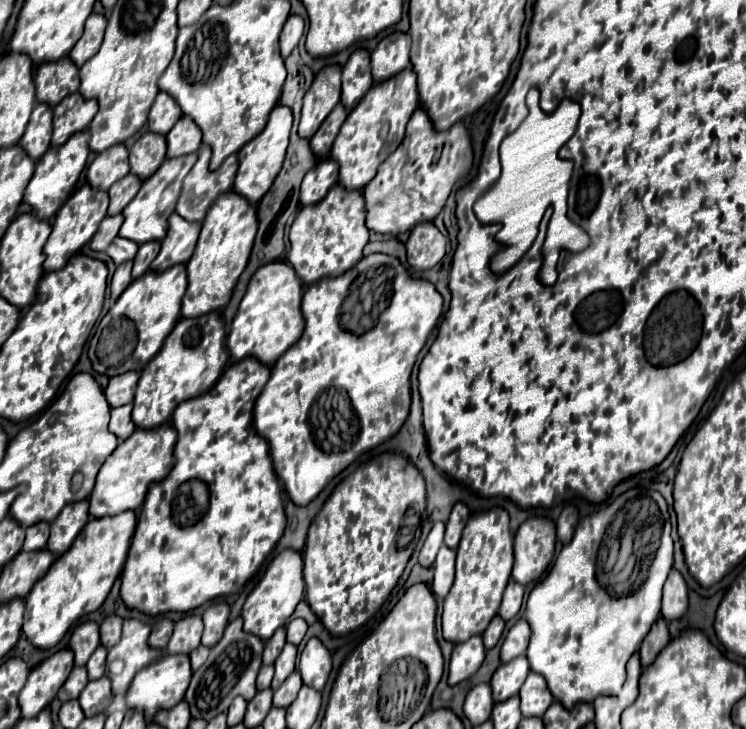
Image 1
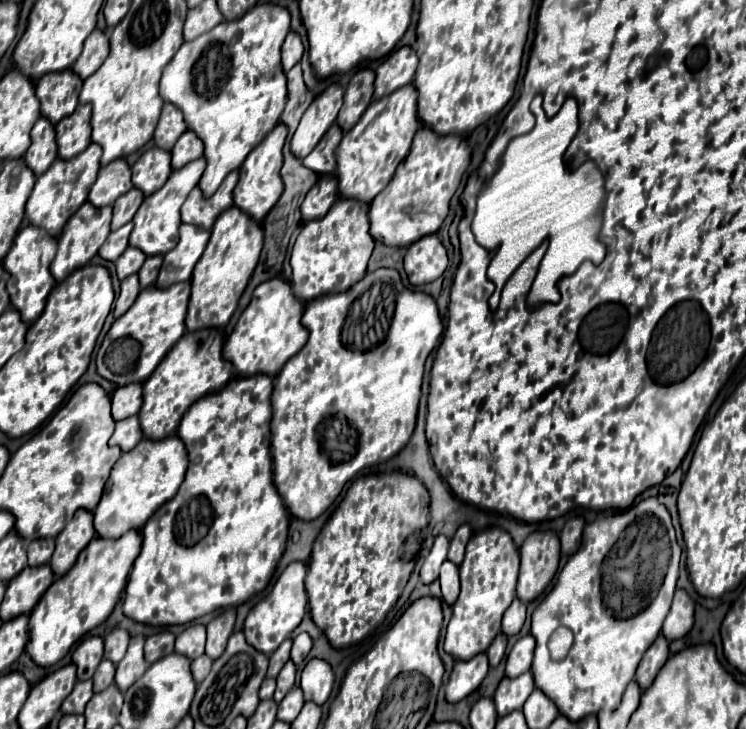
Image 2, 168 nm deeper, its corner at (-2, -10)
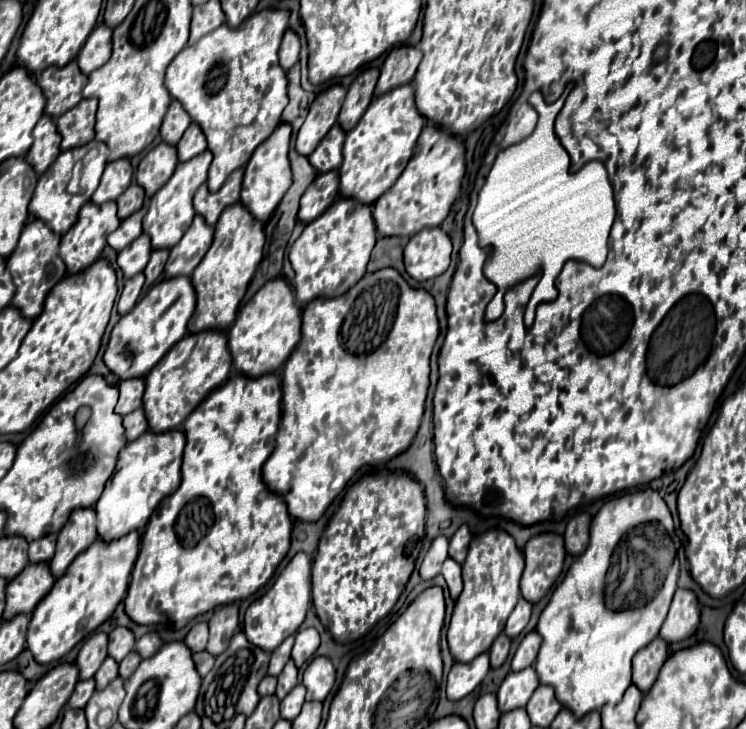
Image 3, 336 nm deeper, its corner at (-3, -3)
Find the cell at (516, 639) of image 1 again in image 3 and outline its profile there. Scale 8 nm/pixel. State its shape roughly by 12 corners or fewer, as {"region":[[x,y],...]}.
{"region":[[531,631],[519,643],[511,669],[531,667],[539,653],[541,637]]}

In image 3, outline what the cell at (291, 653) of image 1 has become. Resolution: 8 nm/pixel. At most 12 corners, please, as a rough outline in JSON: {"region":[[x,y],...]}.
{"region":[[293,661],[279,675],[277,693],[283,699],[297,685],[297,667]]}

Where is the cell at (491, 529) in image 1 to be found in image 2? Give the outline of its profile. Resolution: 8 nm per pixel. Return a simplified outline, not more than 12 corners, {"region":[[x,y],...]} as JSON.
{"region":[[502,528],[460,566],[444,652],[486,652],[516,598],[520,556]]}

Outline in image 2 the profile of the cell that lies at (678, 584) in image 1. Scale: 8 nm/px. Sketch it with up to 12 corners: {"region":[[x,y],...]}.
{"region":[[676,590],[662,636],[680,640],[694,624],[694,600]]}

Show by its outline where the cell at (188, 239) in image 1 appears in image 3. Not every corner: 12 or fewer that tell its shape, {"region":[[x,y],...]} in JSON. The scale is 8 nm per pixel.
{"region":[[195,215],[171,249],[165,277],[191,275],[213,241]]}

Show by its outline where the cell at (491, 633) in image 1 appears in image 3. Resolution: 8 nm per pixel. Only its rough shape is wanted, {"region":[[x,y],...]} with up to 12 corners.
{"region":[[505,633],[489,649],[491,667],[503,665],[509,655],[509,637]]}

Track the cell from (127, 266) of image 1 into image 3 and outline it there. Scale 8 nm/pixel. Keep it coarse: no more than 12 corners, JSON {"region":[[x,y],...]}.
{"region":[[137,273],[125,281],[117,301],[119,315],[133,309],[141,295],[145,275]]}

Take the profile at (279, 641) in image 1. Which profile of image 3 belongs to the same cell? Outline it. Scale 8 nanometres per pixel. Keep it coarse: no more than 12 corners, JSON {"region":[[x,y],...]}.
{"region":[[287,637],[273,653],[269,675],[279,675],[291,659],[293,637]]}

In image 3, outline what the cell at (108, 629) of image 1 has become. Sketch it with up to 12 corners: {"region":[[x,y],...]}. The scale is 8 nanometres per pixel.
{"region":[[127,627],[109,633],[109,655],[119,663],[135,647]]}

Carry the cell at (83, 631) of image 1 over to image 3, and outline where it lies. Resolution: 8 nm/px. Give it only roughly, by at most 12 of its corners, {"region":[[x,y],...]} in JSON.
{"region":[[107,635],[85,639],[75,661],[79,677],[91,679],[107,657]]}

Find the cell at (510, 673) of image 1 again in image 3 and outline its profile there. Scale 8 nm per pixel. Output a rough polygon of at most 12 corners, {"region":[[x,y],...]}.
{"region":[[533,667],[511,671],[499,691],[499,711],[525,707],[539,679]]}

